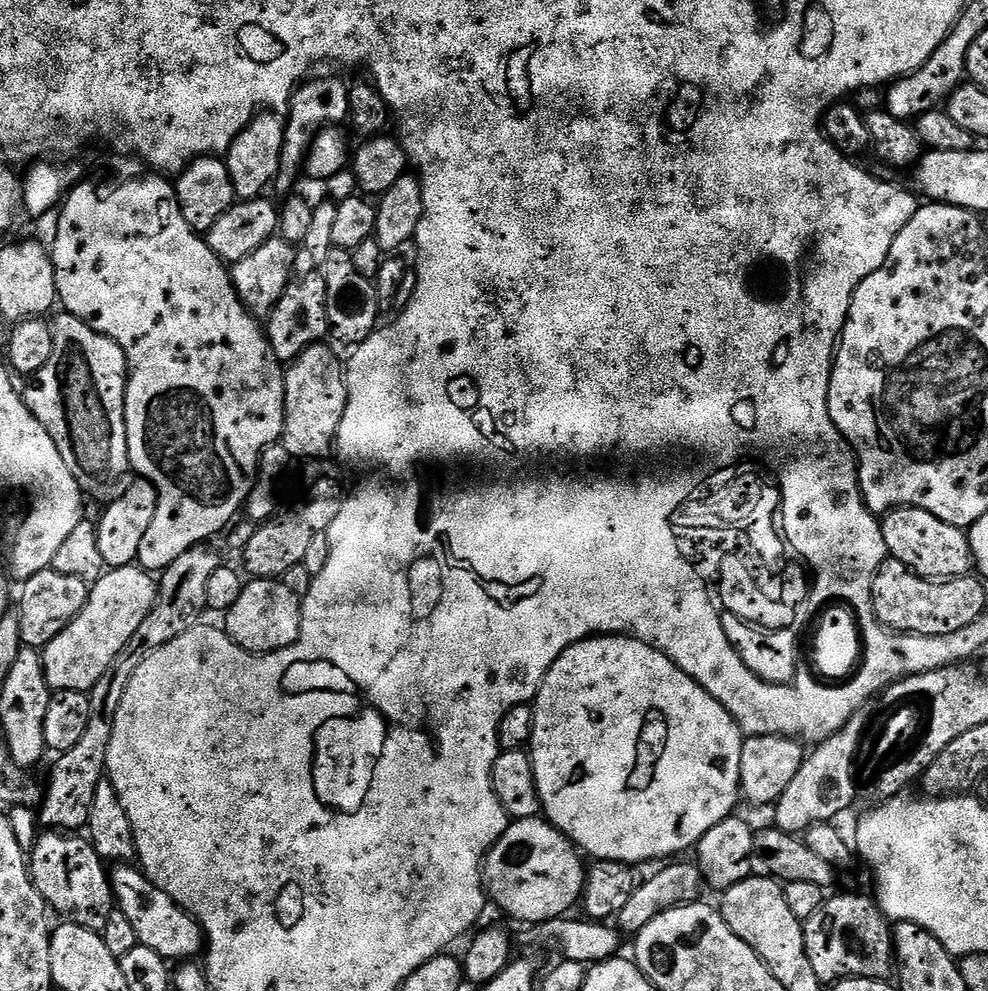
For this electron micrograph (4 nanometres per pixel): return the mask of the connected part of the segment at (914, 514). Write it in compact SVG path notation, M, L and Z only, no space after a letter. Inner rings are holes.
M894 508L883 517L880 525L884 541L888 547L888 556L893 560L902 562L912 572L924 576L928 580L949 580L954 578L958 572L956 568L944 568L944 564L956 564L960 560L960 548L968 543L968 533L958 526L950 526L950 522L942 522L942 518L934 518L921 508Z

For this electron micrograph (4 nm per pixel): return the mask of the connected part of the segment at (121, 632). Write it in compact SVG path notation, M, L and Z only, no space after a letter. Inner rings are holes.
M125 566L105 571L99 580L91 585L86 606L42 650L44 673L48 687L57 691L78 690L89 693L92 687L110 670L114 658L134 638L138 626L142 626L146 614L152 612L156 601L157 581L151 571L139 566Z

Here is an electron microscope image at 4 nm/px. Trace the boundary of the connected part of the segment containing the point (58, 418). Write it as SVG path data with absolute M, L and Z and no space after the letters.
M60 314L57 320L51 321L51 325L54 334L54 351L51 352L50 359L46 361L46 366L42 366L42 370L38 370L36 377L29 383L32 385L26 390L23 389L24 405L34 414L34 418L38 418L38 422L42 422L46 434L50 434L50 438L54 438L54 446L58 446L58 454L62 454L62 462L66 462L66 470L70 470L70 474L74 474L81 489L93 488L94 491L100 492L107 484L114 483L124 471L127 473L130 468L128 439L126 438L126 414L124 413L124 399L128 389L128 359L122 346L118 346L118 342L114 342L108 336L103 336L101 332L96 332L90 326L86 326L86 322L82 322L77 316Z

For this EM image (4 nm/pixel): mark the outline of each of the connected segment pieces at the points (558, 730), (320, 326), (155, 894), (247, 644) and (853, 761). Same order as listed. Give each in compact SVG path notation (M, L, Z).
M597 634L570 645L544 675L540 692L532 704L532 713L534 722L530 755L543 815L548 823L554 825L563 836L567 836L581 853L589 852L593 861L613 860L638 865L679 857L676 856L679 852L684 852L687 848L688 851L695 849L702 834L706 834L710 826L718 826L718 822L733 815L737 811L736 803L741 803L740 763L745 733L736 725L736 720L728 713L726 706L715 700L693 676L686 674L683 668L678 667L667 654L659 652L653 644L642 642L635 636Z
M323 271L308 272L305 276L297 275L289 284L284 296L274 306L274 310L268 313L266 317L266 335L268 345L272 347L273 352L281 361L291 362L297 356L308 349L311 344L319 344L325 339L324 335L329 335L330 325L328 323L328 310L326 308L326 278Z
M128 862L117 863L111 869L110 879L116 907L122 914L126 914L126 918L130 918L130 922L134 922L134 934L138 934L142 946L158 950L158 954L162 954L162 958L169 962L191 961L199 957L199 952L201 955L206 941L199 922L183 908L179 908L170 894L154 886L154 882L139 867Z
M252 578L245 583L242 598L238 598L238 602L234 602L226 614L226 631L232 641L247 652L277 652L299 638L301 607L301 597L296 596L280 580Z
M863 711L856 712L830 738L819 741L816 748L805 755L798 774L790 781L790 786L780 795L774 805L776 811L775 827L783 832L803 834L811 824L823 824L835 821L858 798L853 793L850 778L858 763L858 753L866 736L870 720L864 717Z

